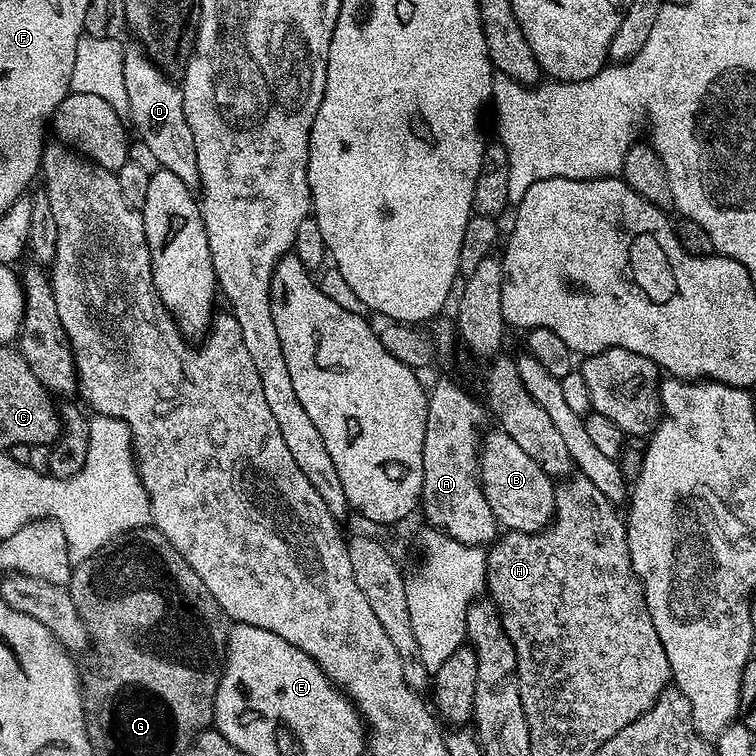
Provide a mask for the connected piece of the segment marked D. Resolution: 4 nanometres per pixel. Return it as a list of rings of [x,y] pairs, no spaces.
[[[128,46],[128,47],[124,48],[124,81],[126,82],[126,94],[128,95],[128,107],[126,109],[126,112],[127,112],[127,115],[128,114],[132,115],[132,124],[133,125],[131,124],[131,127],[134,129],[134,132],[135,132],[134,127],[136,127],[136,132],[138,135],[140,135],[141,142],[144,143],[146,147],[148,147],[149,154],[152,155],[153,158],[157,160],[155,163],[157,165],[159,165],[159,167],[165,168],[166,170],[170,170],[170,174],[178,174],[178,178],[182,178],[182,182],[186,182],[186,186],[188,188],[195,189],[197,187],[197,185],[199,185],[200,175],[198,174],[198,154],[194,150],[194,134],[190,134],[190,122],[186,122],[186,110],[184,109],[184,94],[183,94],[181,85],[179,83],[177,83],[177,81],[175,84],[175,82],[172,81],[171,78],[168,76],[171,76],[171,75],[169,75],[169,73],[167,71],[165,71],[165,69],[161,68],[159,64],[154,63],[152,60],[152,57],[147,55],[143,48],[141,48],[139,46],[133,46],[133,48],[130,48],[130,46]]]

